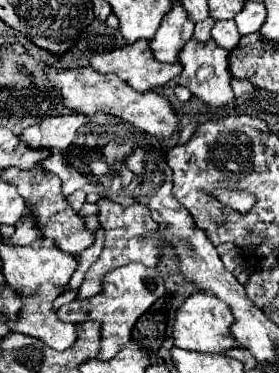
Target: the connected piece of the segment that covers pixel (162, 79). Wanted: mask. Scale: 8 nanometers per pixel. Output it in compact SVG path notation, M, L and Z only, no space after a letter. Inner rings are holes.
M137 40L133 44L111 50L107 54L99 54L99 56L91 58L91 66L101 74L109 74L109 72L117 74L131 88L135 88L139 92L155 90L155 88L171 82L183 70L183 66L179 62L163 64L163 62L155 60L147 40Z

